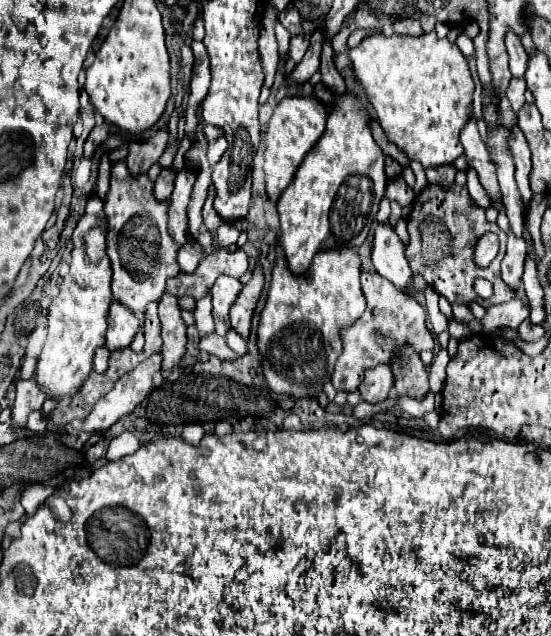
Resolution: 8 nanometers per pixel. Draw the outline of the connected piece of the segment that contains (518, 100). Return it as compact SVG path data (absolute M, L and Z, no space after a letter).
M513 78L511 80L511 84L509 84L509 88L507 88L507 98L509 98L509 102L511 102L511 106L513 106L513 110L515 112L519 112L521 110L521 106L525 104L525 80L523 78Z

